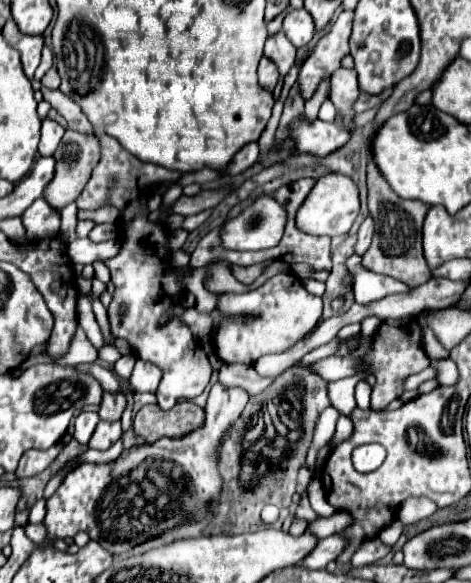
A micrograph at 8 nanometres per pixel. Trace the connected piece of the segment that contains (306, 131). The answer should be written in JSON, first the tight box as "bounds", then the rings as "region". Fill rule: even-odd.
{"bounds":[293,118,351,158],"region":[[[305,118],[301,122],[293,124],[293,134],[297,138],[299,152],[317,154],[321,158],[325,158],[333,150],[339,150],[341,146],[345,146],[351,138],[351,134],[347,130],[341,130],[335,124],[327,124],[321,120],[307,124]]]}

